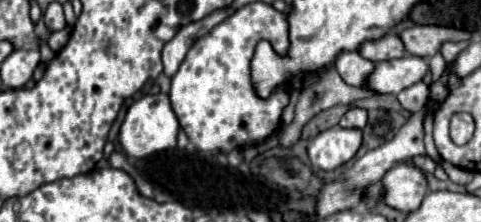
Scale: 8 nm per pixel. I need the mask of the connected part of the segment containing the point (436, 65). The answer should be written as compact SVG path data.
M441 53L433 55L433 57L429 59L429 67L431 67L431 73L433 73L433 81L437 81L437 79L441 77L441 71L445 69L445 59L443 59L443 55L441 55Z

